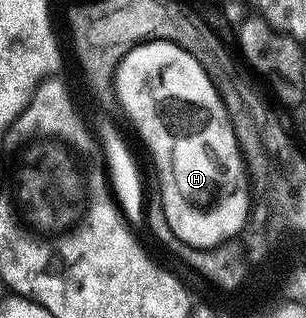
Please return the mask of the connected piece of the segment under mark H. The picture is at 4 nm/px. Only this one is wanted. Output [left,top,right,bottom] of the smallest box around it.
[115,39,251,248]

